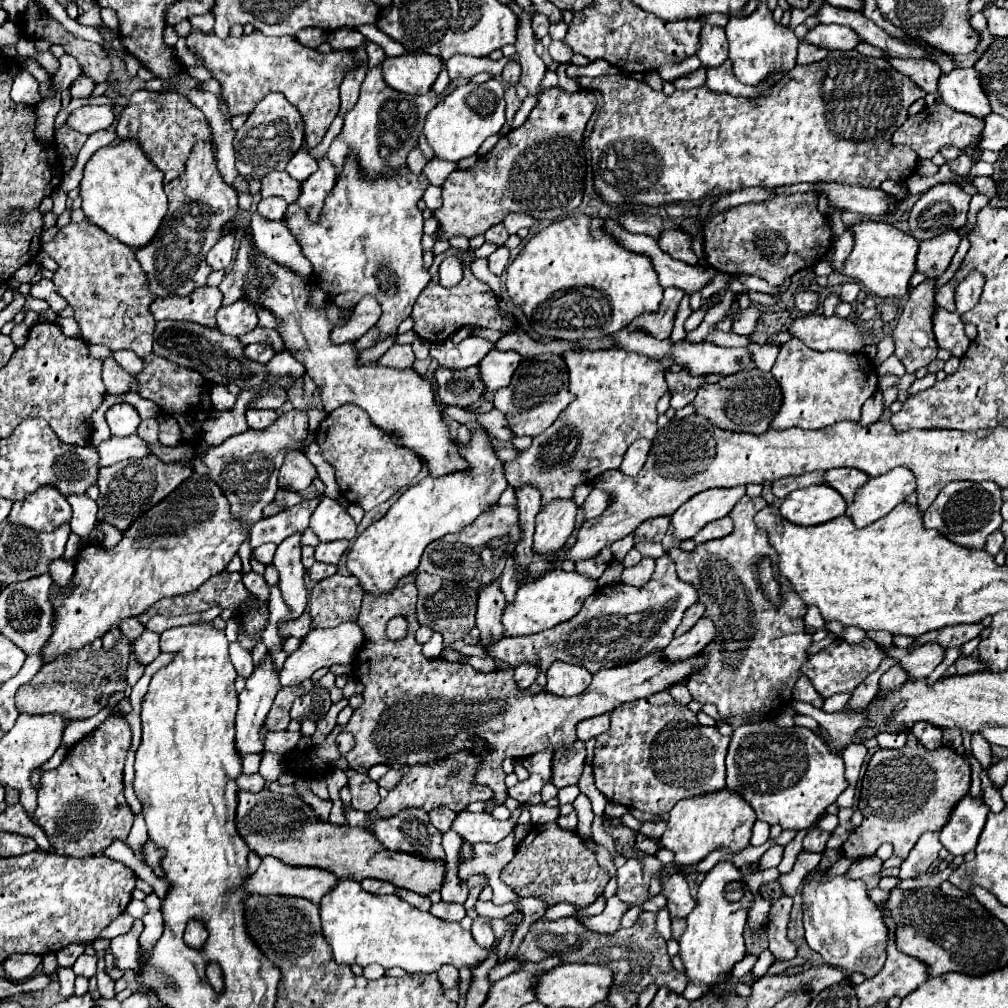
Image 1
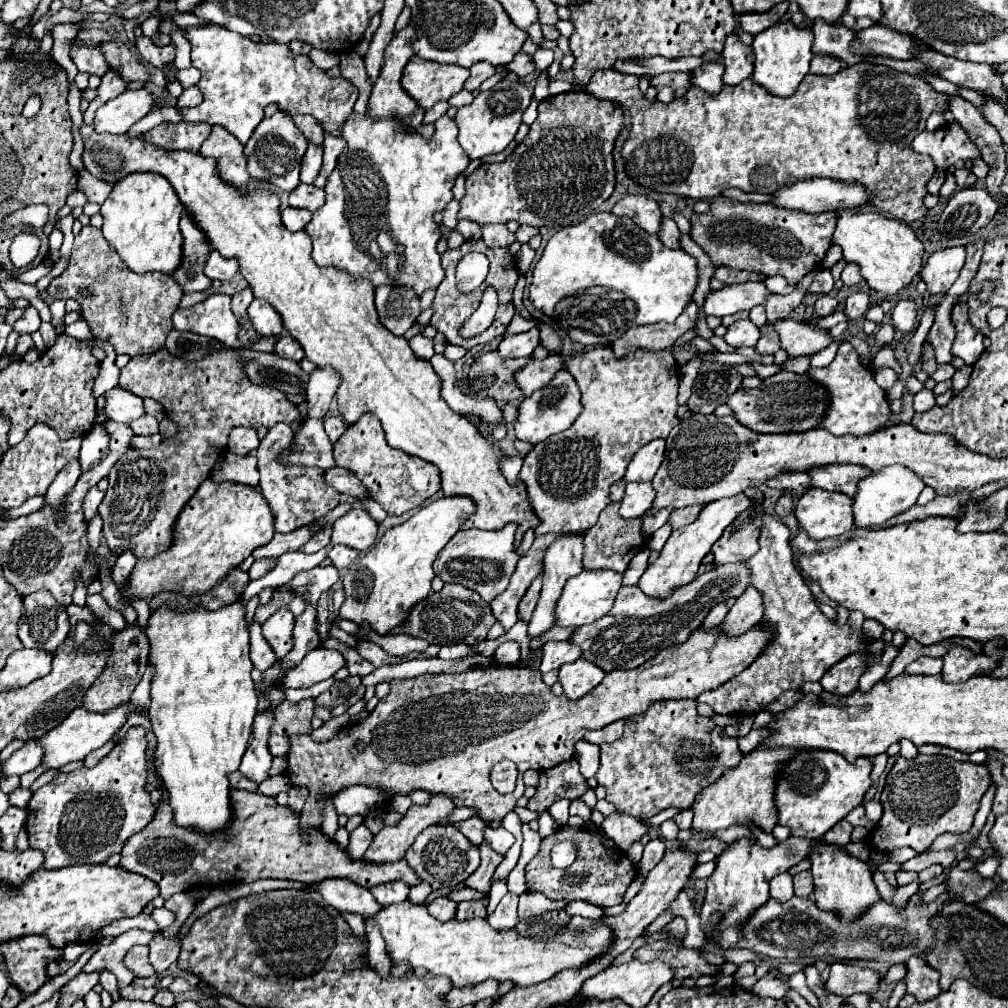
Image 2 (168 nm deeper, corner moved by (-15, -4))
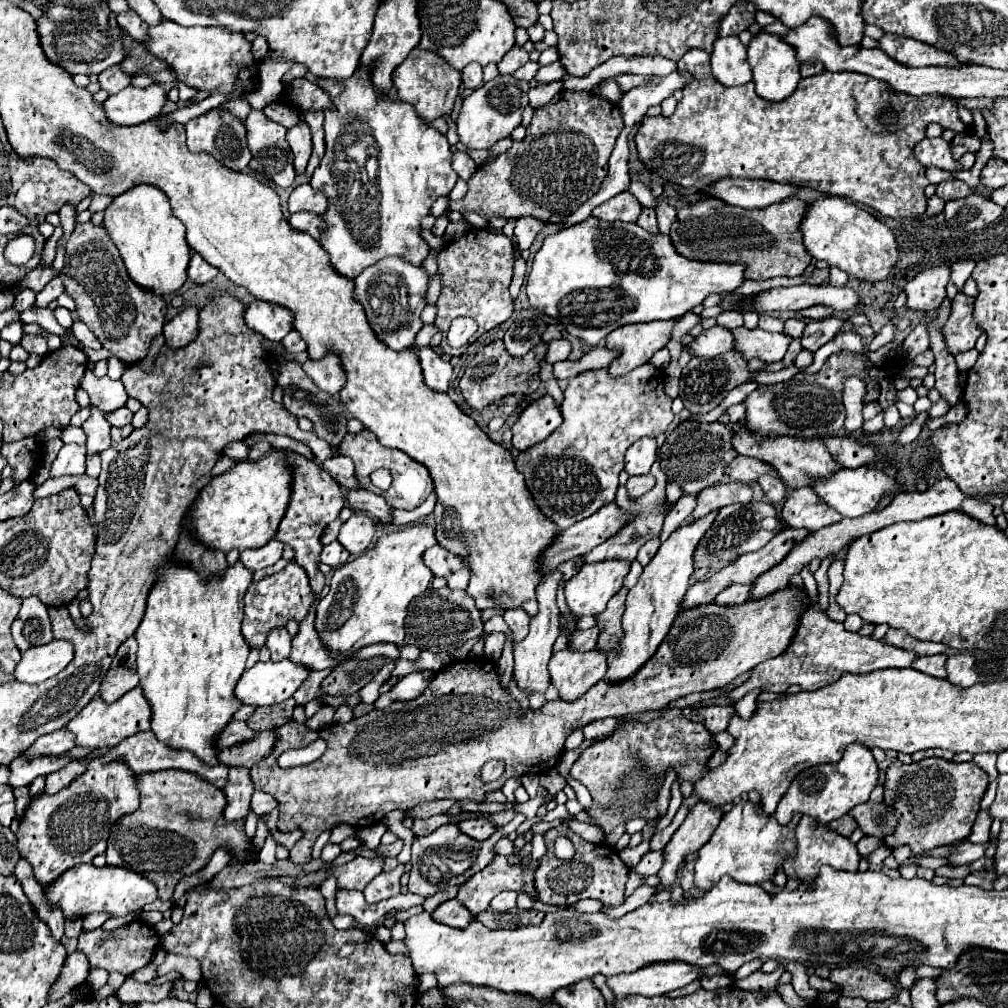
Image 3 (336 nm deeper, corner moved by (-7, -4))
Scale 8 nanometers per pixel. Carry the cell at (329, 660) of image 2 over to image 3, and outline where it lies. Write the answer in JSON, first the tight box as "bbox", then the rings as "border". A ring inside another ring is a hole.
{"bbox":[235,660,307,706],"border":[[[291,660],[257,662],[239,678],[235,686],[235,698],[243,706],[279,704],[291,698],[307,676],[307,668],[291,664]]]}

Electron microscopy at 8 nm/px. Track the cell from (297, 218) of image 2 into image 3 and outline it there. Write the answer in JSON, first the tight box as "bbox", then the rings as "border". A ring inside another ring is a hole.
{"bbox":[289,212,325,240],"border":[[[299,212],[299,214],[291,214],[289,216],[289,224],[295,228],[295,230],[301,230],[301,232],[307,232],[309,236],[313,236],[315,240],[321,240],[323,232],[325,232],[325,222],[311,214],[311,212]]]}

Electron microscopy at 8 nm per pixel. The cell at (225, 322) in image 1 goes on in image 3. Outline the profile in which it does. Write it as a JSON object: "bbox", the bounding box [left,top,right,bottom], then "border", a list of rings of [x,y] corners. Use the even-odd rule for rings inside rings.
{"bbox":[245,300,293,342],"border":[[[261,300],[249,304],[245,322],[251,330],[257,330],[271,342],[281,342],[293,330],[293,314],[287,308]]]}

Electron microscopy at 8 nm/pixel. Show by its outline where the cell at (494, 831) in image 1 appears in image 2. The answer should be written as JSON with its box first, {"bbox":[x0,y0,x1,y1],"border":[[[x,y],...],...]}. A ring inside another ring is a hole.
{"bbox":[483,824,515,854],"border":[[[487,824],[485,830],[483,830],[483,836],[485,836],[485,842],[487,842],[495,852],[499,852],[499,854],[505,854],[505,852],[511,848],[511,844],[515,842],[513,834],[507,832],[503,826],[493,828],[493,826]]]}

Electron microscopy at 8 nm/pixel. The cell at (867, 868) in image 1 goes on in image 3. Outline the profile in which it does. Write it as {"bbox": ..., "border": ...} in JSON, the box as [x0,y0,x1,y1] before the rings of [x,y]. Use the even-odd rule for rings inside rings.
{"bbox":[949,838,991,864],"border":[[[991,838],[987,844],[971,844],[971,842],[959,842],[955,852],[949,856],[949,862],[951,864],[969,864],[969,862],[975,862],[979,858],[985,856],[985,850],[991,846]]]}

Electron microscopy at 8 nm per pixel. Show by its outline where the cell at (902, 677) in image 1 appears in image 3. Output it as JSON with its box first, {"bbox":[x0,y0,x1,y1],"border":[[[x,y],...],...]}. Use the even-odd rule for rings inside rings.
{"bbox":[913,654,947,678],"border":[[[935,654],[935,656],[923,656],[921,660],[915,660],[913,668],[923,672],[923,674],[929,674],[929,676],[935,676],[935,678],[947,678],[947,670],[945,670],[945,660],[947,656],[945,654]]]}

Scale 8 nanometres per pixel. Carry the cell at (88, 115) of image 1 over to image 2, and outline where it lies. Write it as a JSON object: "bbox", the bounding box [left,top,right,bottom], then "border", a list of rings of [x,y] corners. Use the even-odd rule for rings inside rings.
{"bbox":[93,90,153,134],"border":[[[125,90],[121,96],[103,104],[93,120],[95,132],[109,132],[109,134],[125,134],[129,126],[141,120],[153,106],[151,94],[141,90]]]}

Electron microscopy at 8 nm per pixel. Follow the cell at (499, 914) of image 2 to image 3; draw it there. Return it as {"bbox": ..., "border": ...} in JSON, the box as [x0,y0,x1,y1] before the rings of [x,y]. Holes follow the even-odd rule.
{"bbox":[491,892,517,912],"border":[[[499,892],[493,900],[491,900],[491,908],[505,912],[517,906],[517,892]]]}

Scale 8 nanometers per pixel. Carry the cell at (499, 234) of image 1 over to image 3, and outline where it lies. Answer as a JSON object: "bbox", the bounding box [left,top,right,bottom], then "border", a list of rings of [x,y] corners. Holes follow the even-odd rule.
{"bbox":[515,216,545,250],"border":[[[523,216],[523,218],[519,218],[517,224],[515,224],[515,236],[517,236],[517,240],[519,240],[519,248],[521,248],[521,250],[527,250],[527,248],[533,244],[535,236],[539,234],[539,230],[541,230],[543,226],[545,226],[545,222],[543,222],[543,220],[537,220],[537,218],[533,218],[533,216]]]}

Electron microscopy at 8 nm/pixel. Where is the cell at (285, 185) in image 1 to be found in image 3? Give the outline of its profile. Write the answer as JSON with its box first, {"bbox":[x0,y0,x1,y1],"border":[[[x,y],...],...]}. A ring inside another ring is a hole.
{"bbox":[289,184,327,212],"border":[[[309,184],[297,186],[289,196],[289,212],[327,212],[327,196],[319,190],[313,190]]]}

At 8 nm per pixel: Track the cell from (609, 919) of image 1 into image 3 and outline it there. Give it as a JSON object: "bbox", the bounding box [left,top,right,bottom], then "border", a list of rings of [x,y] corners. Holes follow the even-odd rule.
{"bbox":[657,800,723,890],"border":[[[701,800],[693,804],[685,822],[677,828],[671,842],[663,850],[665,864],[659,870],[661,884],[657,886],[657,890],[663,890],[675,884],[675,874],[679,866],[685,862],[687,854],[699,850],[711,838],[721,816],[723,816],[723,808],[715,808]]]}

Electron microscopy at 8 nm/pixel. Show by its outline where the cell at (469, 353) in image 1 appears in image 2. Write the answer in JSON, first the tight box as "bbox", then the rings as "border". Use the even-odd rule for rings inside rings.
{"bbox":[497,328,539,358],"border":[[[531,328],[523,334],[515,334],[515,336],[507,336],[499,348],[497,354],[501,358],[521,358],[521,356],[531,356],[531,352],[535,350],[535,346],[539,344],[539,328]]]}

